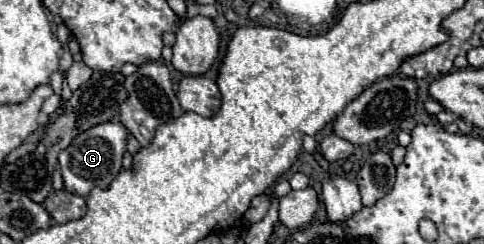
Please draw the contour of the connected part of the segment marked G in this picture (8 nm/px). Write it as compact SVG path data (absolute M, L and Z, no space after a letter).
M102 122L100 126L92 126L92 130L78 134L76 142L72 142L72 146L68 146L68 150L64 150L64 154L58 156L66 190L86 198L94 186L106 188L122 170L122 154L126 150L126 138L128 132L120 122Z

